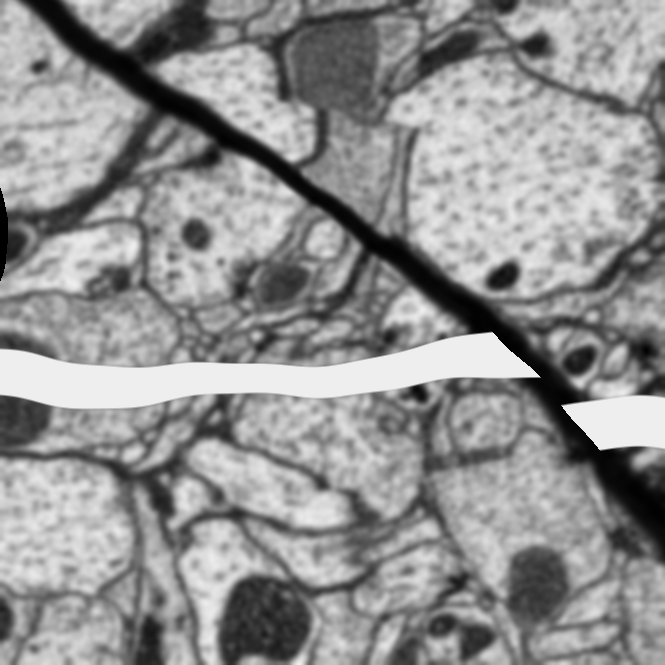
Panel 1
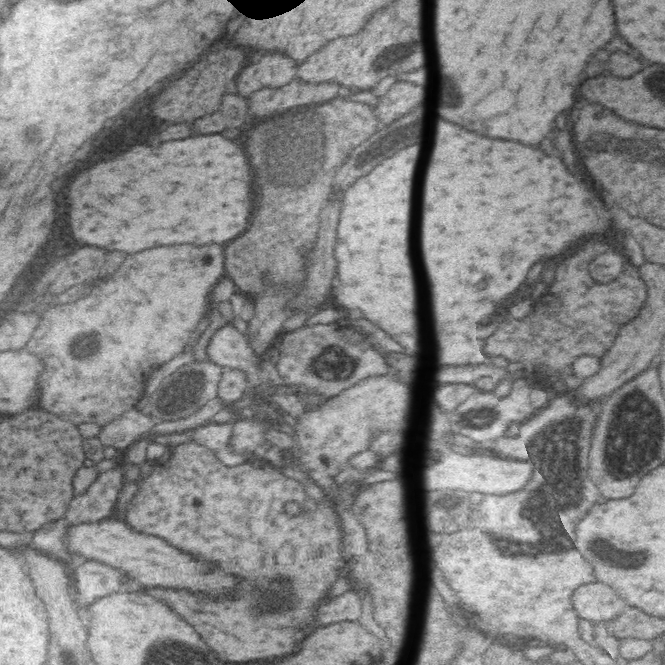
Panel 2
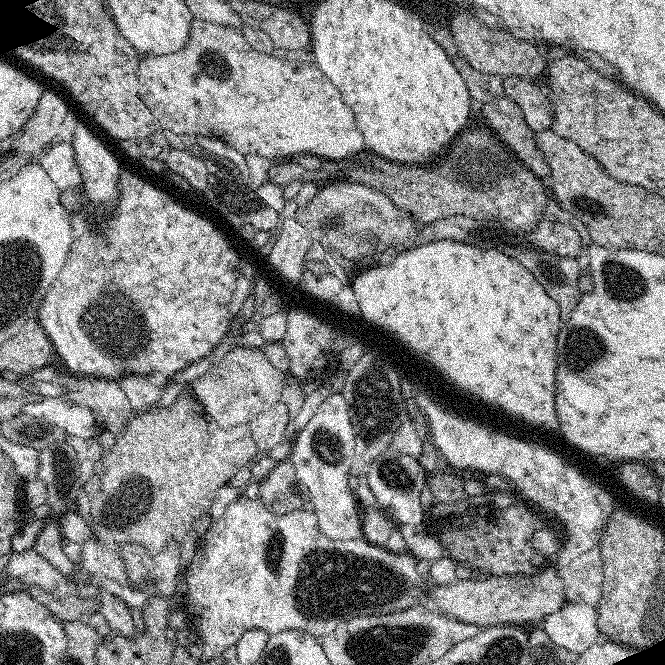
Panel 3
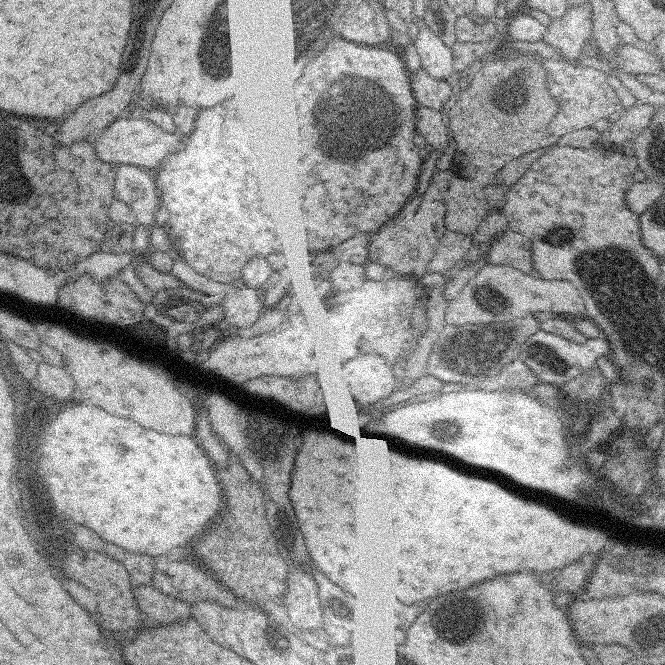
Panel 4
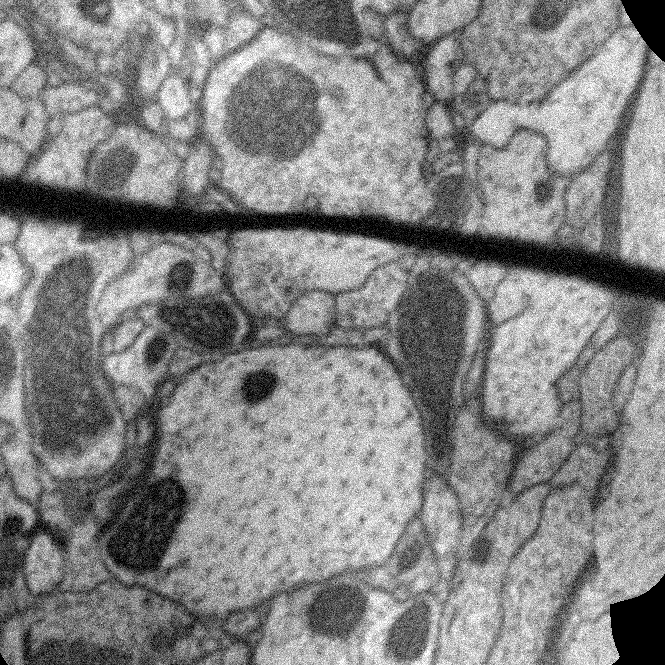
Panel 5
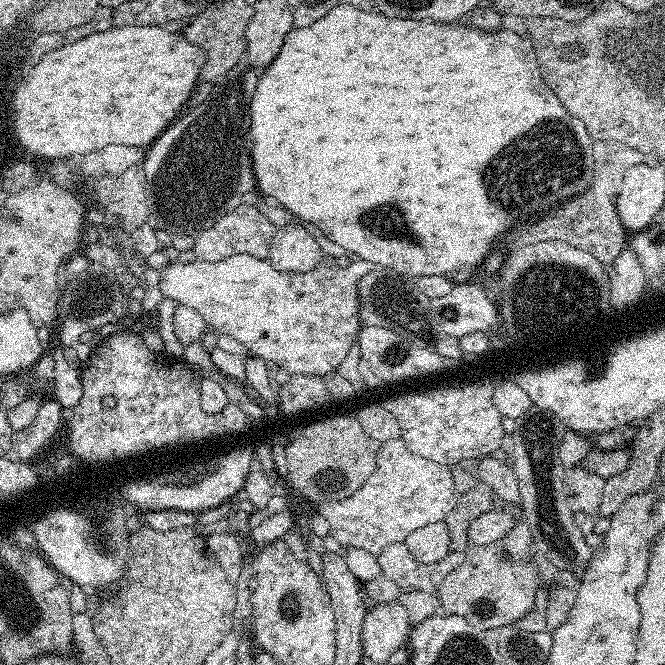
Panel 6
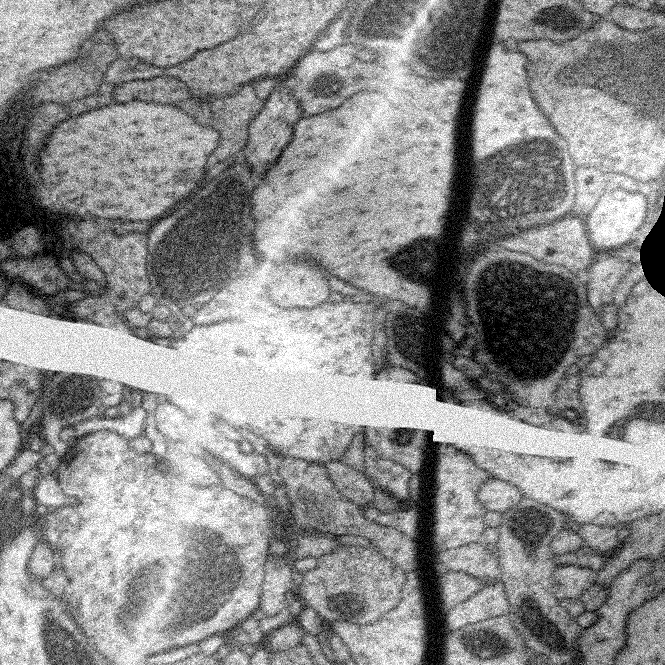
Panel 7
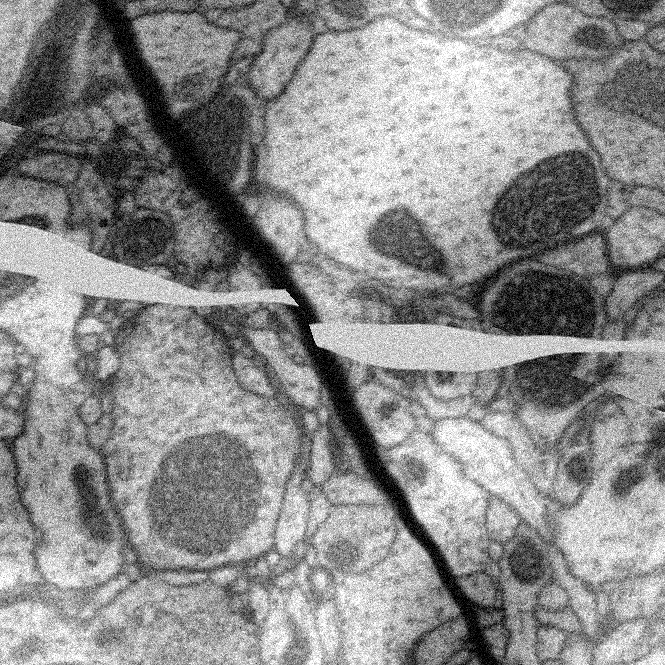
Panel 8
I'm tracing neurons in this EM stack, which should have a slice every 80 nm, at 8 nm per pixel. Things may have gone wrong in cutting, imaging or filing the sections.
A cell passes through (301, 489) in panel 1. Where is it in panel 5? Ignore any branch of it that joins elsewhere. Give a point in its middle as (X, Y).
(452, 5)

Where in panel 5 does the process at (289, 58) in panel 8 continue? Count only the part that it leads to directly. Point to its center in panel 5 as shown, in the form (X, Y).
(442, 518)

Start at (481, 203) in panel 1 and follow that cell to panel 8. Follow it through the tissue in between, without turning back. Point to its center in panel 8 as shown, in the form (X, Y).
(471, 122)

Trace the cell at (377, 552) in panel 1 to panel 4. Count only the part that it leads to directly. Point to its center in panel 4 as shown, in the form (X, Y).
(430, 125)

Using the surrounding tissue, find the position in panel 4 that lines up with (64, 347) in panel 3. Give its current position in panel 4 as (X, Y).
(372, 57)

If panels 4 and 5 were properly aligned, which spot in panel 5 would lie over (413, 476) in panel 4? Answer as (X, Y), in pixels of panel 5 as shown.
(336, 443)

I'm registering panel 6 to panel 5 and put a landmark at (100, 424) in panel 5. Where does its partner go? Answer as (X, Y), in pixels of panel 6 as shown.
(532, 285)

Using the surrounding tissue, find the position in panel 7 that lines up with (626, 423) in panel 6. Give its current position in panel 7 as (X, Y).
(630, 523)

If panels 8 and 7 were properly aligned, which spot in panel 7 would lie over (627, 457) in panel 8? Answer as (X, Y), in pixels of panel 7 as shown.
(618, 411)

